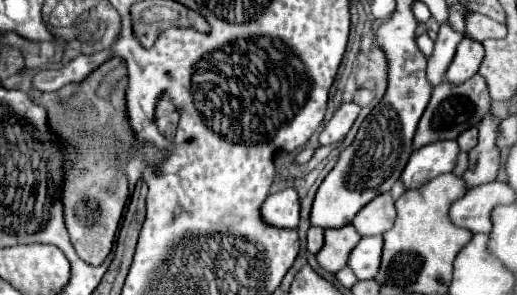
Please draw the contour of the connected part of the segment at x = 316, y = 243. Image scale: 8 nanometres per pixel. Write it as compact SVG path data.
M309 227L307 231L307 251L317 253L323 247L323 229L321 227Z

